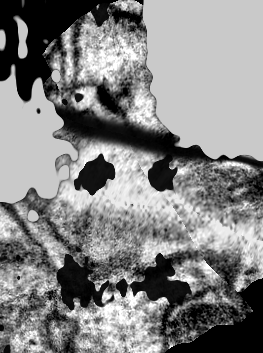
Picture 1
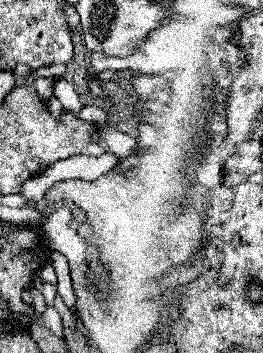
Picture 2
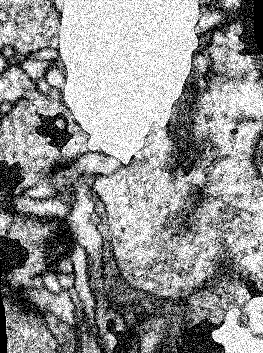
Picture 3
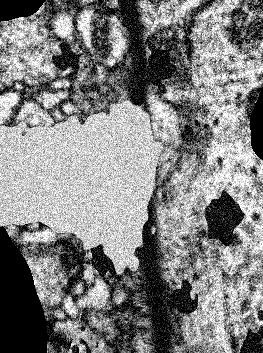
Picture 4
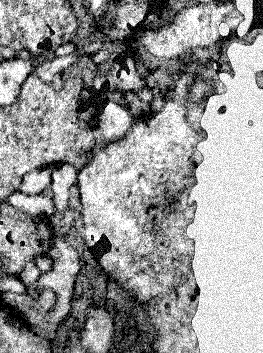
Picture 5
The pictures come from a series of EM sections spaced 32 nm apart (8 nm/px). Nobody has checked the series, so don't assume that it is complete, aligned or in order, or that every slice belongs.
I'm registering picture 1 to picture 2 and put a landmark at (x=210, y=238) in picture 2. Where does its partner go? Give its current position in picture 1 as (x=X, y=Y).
(x=96, y=277)

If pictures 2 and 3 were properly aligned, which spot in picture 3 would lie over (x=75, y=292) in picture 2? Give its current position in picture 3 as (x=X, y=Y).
(x=90, y=285)

